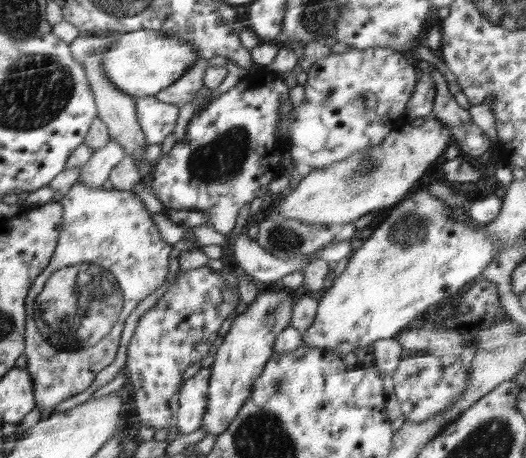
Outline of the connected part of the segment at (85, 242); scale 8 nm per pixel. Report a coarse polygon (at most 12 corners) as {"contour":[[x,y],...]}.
{"contour":[[78,179],[25,298],[42,417],[115,359],[171,245]]}

